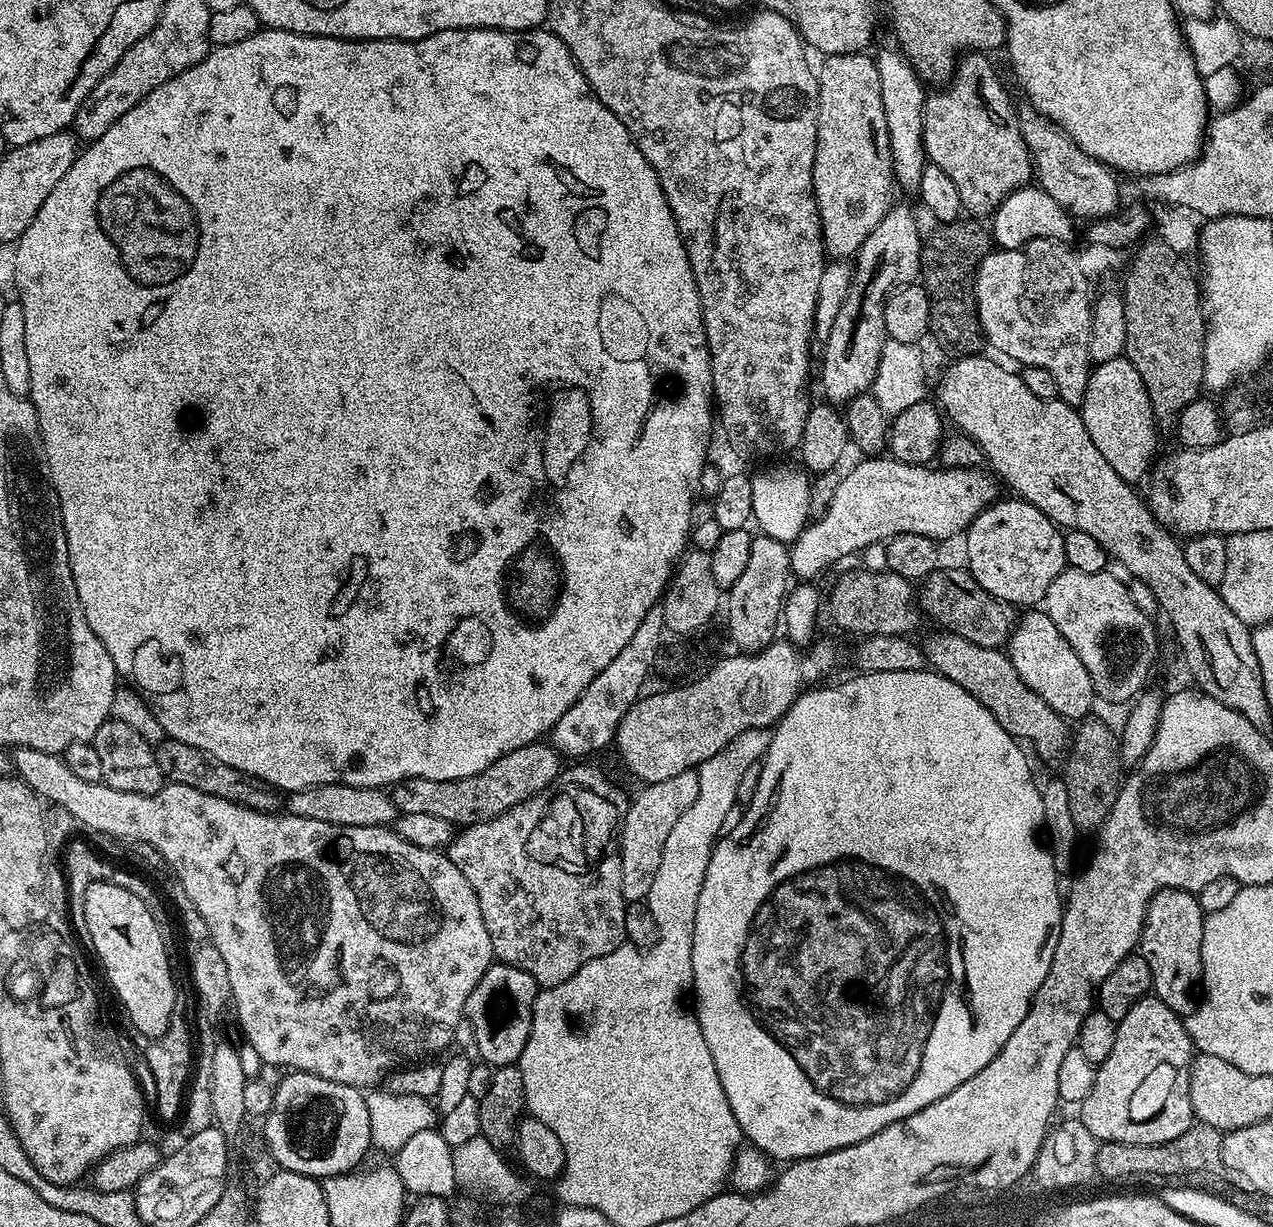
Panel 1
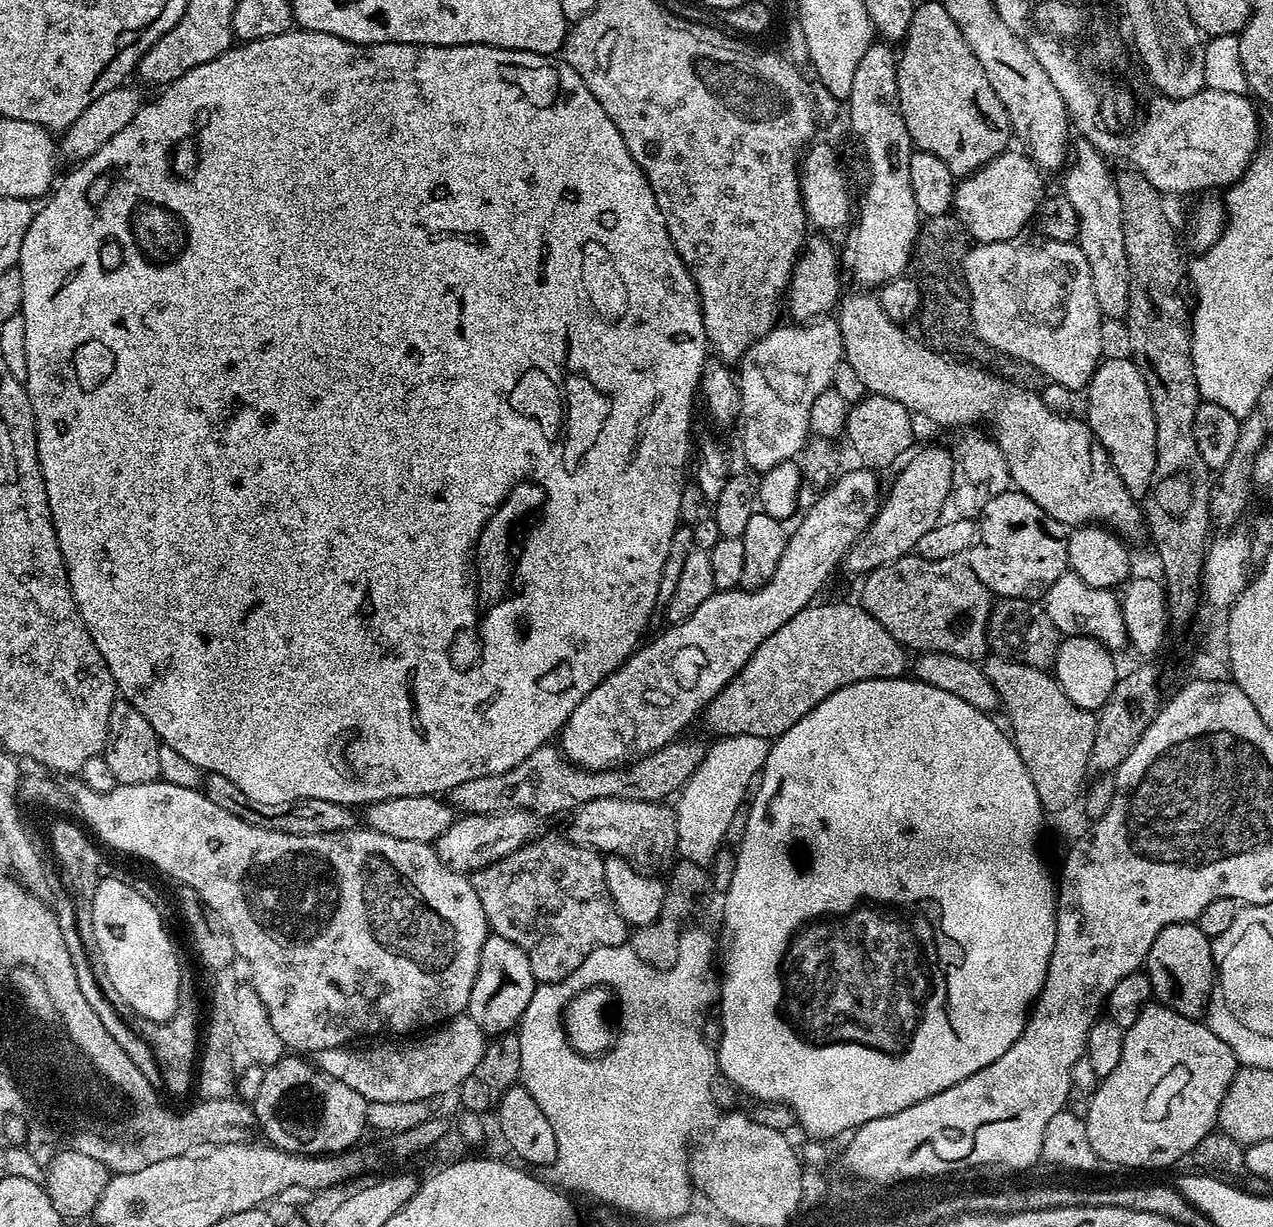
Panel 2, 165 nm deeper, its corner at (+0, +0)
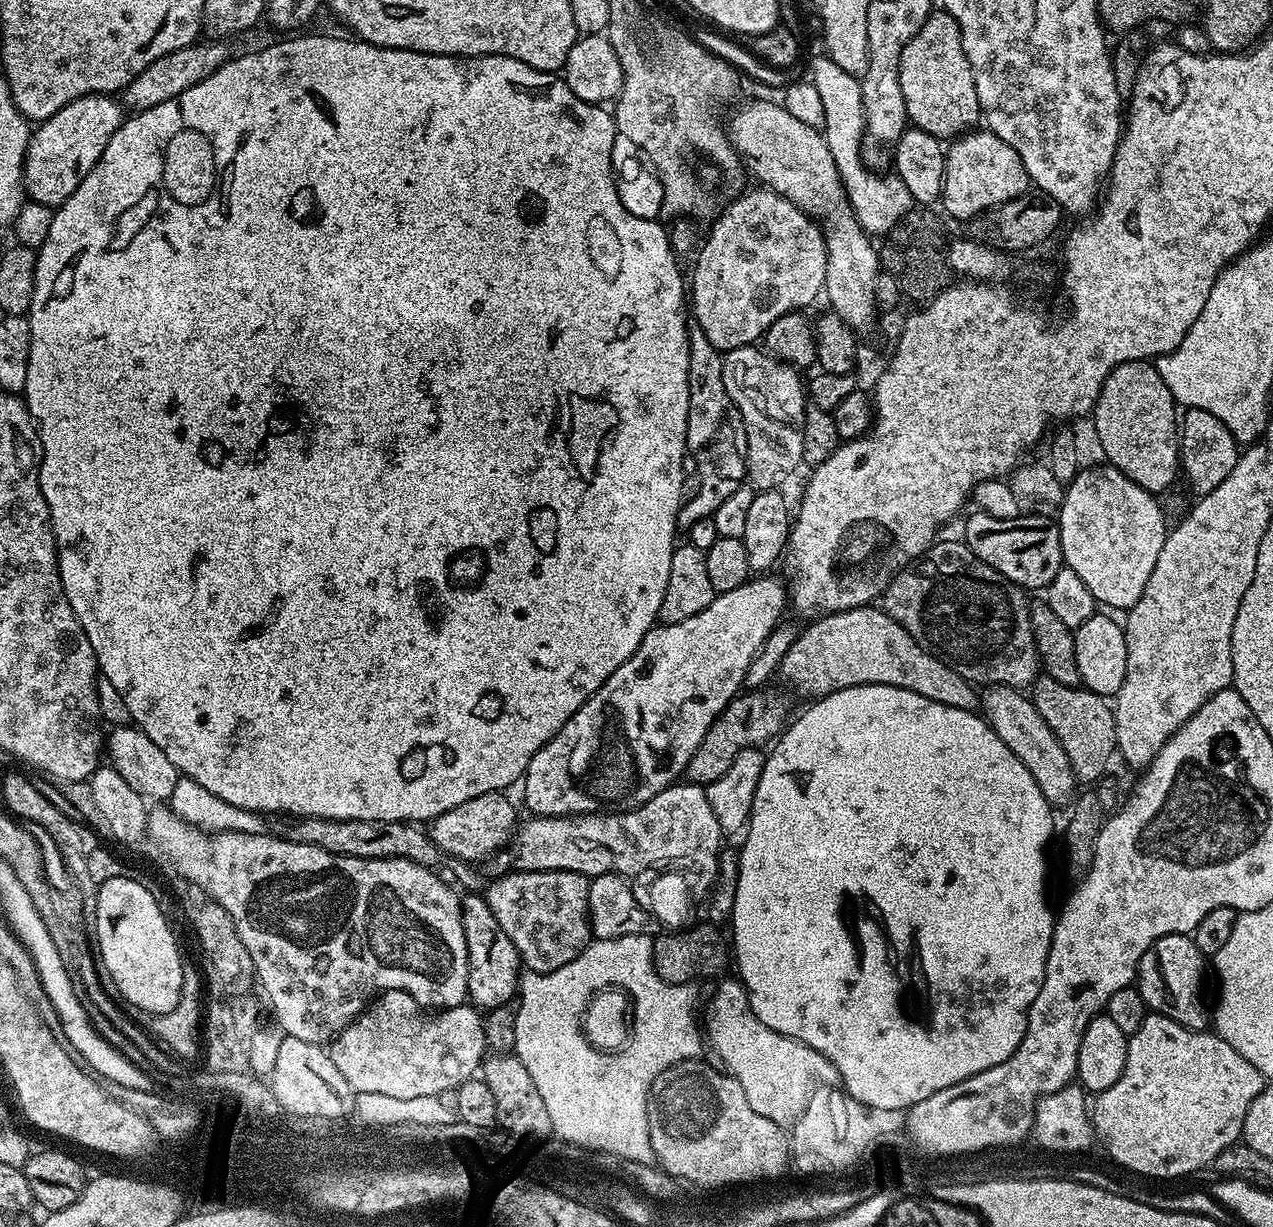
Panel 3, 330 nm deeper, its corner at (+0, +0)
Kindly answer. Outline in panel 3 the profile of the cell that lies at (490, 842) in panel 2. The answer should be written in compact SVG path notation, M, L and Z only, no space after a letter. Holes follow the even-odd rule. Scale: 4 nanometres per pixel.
M677 782L666 790L654 794L650 802L630 812L601 810L585 812L578 816L532 816L515 829L510 843L503 850L495 853L487 861L487 871L493 877L505 875L513 869L518 872L581 872L589 878L615 872L625 878L637 869L650 866L663 858L694 859L700 864L713 864L717 861L722 847L720 823L710 810L708 793L699 784Z

